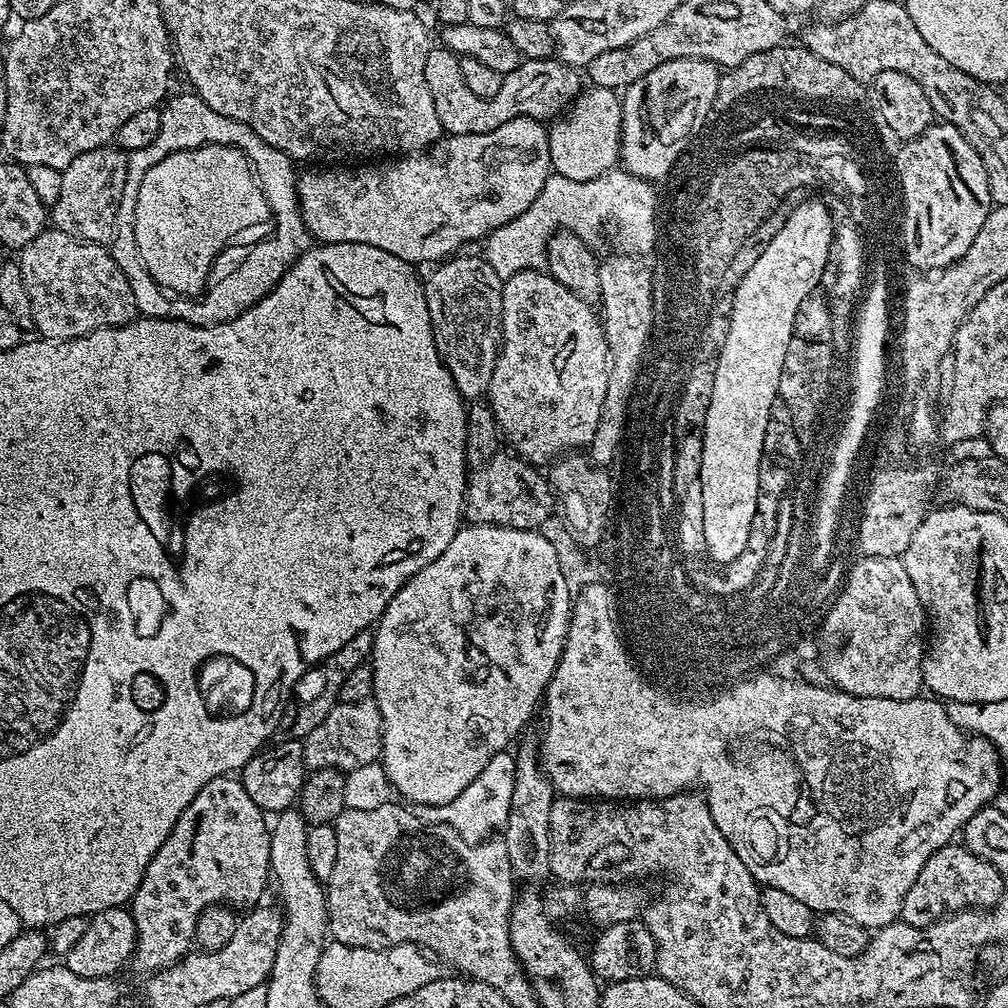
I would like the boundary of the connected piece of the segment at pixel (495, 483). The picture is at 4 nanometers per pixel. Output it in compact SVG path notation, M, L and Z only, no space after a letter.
M511 451L497 452L494 458L490 458L490 462L486 462L480 469L470 472L468 485L464 491L463 515L463 519L468 524L489 524L514 530L540 530L545 527L543 524L551 518L552 510L554 514L554 493L545 473Z

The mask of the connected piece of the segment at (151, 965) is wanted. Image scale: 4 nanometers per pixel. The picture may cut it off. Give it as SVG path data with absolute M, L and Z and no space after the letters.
M235 775L213 776L198 794L194 802L182 810L178 822L170 830L166 842L154 854L150 866L146 866L142 882L132 895L130 911L136 927L136 950L134 964L151 974L169 968L188 955L196 939L196 923L200 912L212 904L222 904L233 910L248 910L259 905L264 891L270 888L271 834L266 813L254 806L250 794L241 786Z

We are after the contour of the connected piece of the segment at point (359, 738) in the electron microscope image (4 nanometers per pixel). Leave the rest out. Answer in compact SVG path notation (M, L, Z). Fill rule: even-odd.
M375 699L362 702L337 702L322 718L321 724L305 736L304 767L308 770L333 768L347 774L358 766L370 766L381 759L384 746L384 723Z

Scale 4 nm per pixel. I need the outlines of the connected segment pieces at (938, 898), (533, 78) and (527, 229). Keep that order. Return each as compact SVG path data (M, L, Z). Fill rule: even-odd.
M949 842L928 859L926 866L922 866L922 874L914 878L914 886L906 890L900 919L910 926L925 928L968 908L992 908L1006 894L1004 880L1005 873L990 866L990 862L982 862L982 858L970 854L963 843Z
M434 46L426 54L424 73L426 86L430 86L430 98L434 98L434 110L438 110L438 122L449 136L486 134L490 130L498 130L502 122L523 116L541 122L551 121L559 117L582 91L581 73L569 64L561 64L556 58L524 60L514 71L503 73L502 87L489 100L478 98L478 94L473 94L466 86L466 81L462 79L460 57L449 48Z
M623 170L603 172L593 180L575 180L555 174L548 177L546 186L538 198L518 218L514 218L502 228L496 228L484 240L482 254L500 279L508 279L527 268L536 268L538 262L543 261L548 254L548 239L558 231L572 232L581 239L591 241L606 226L619 225L619 237L628 248L647 246L652 241L652 192L644 186L643 180L632 176Z

